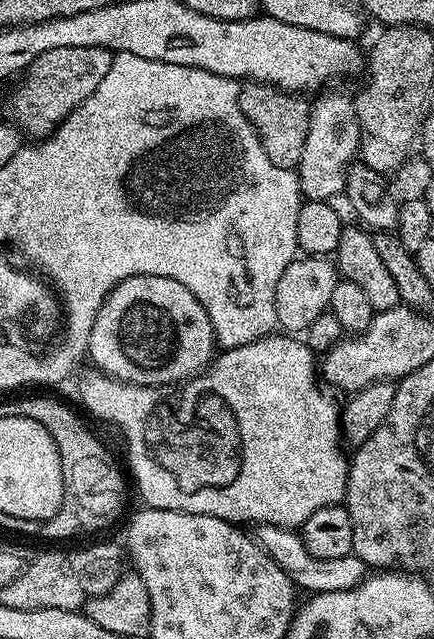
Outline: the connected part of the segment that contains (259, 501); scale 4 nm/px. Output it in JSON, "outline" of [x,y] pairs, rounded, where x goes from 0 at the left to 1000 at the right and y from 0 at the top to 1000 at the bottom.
{"outline":[[[634,521],[581,534],[571,540],[523,543],[509,552],[495,554],[475,579],[463,581],[442,593],[426,595],[417,603],[334,606],[263,593],[224,577],[205,579],[187,582],[191,587],[180,599],[180,618],[189,623],[191,634],[221,654],[237,656],[244,662],[265,662],[281,673],[281,681],[290,685],[290,718],[300,723],[309,756],[318,761],[336,793],[357,793],[380,800],[422,800],[445,806],[486,806],[523,812],[528,818],[541,822],[567,822],[567,817],[576,817],[578,822],[615,818],[661,828],[687,828],[700,815],[710,815],[710,809],[719,809],[719,803],[728,803],[728,797],[767,793],[795,782],[802,712],[788,707],[793,693],[783,667],[783,637],[781,632],[770,632],[765,620],[742,613],[744,601],[728,579],[726,551],[717,549],[694,529],[668,521]]]}

